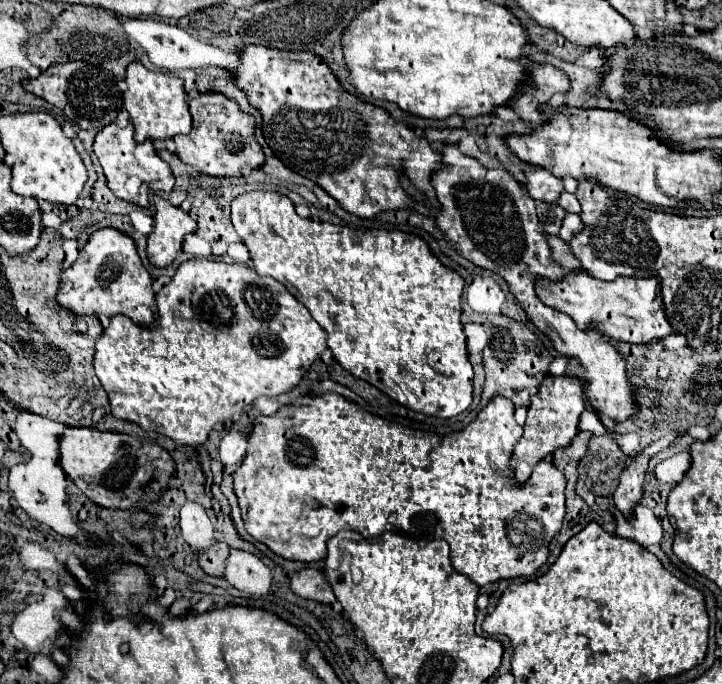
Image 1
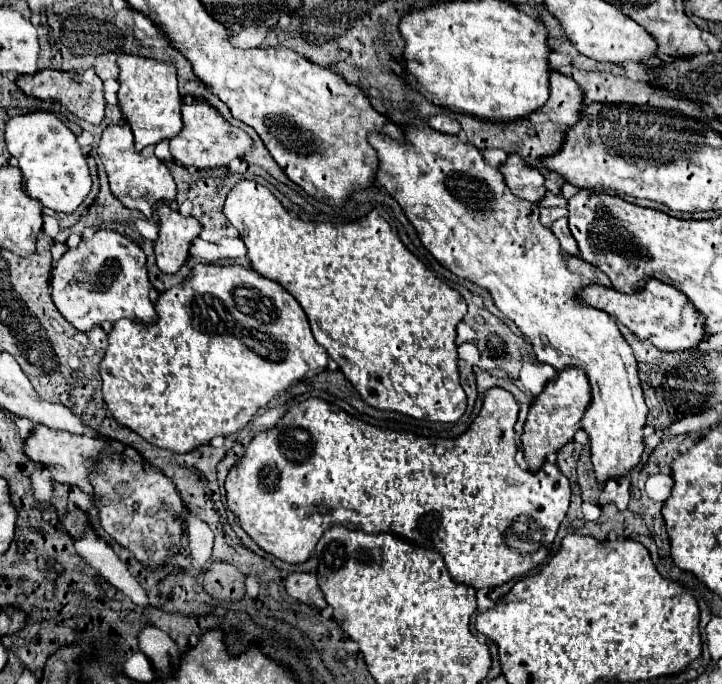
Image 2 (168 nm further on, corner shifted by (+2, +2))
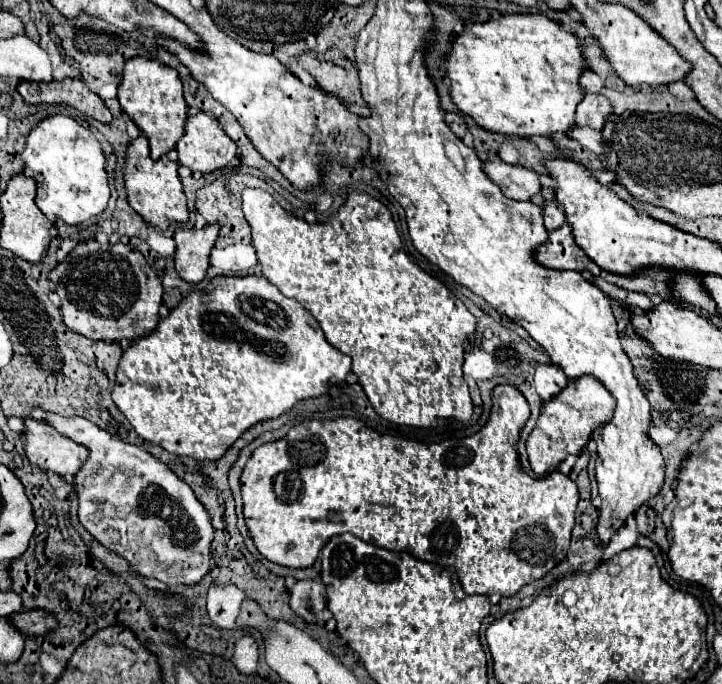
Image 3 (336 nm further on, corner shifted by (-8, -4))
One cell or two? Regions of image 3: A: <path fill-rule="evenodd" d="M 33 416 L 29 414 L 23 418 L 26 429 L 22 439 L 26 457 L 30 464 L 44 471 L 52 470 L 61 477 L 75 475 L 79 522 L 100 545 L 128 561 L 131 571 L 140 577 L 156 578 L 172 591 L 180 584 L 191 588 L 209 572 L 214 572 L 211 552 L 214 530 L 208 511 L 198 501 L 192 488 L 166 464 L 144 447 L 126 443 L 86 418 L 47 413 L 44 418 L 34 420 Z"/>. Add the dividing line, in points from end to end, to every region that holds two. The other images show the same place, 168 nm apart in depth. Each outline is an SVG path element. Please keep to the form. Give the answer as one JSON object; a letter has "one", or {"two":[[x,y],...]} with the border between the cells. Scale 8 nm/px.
{"A":{"two":[[43,420],[87,450],[85,460],[74,474]]}}

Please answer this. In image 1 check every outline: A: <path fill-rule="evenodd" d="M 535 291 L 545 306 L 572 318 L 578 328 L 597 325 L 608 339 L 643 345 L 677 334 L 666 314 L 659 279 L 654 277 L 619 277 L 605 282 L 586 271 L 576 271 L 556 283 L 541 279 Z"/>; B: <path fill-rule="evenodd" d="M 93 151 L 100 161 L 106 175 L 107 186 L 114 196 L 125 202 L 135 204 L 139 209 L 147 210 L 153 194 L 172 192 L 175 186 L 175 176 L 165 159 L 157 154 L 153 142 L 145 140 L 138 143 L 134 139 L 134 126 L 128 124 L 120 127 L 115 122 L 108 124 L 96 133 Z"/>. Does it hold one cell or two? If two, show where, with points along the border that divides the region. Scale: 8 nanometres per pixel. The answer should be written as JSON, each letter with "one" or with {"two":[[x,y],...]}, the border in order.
{"A":"one","B":"one"}

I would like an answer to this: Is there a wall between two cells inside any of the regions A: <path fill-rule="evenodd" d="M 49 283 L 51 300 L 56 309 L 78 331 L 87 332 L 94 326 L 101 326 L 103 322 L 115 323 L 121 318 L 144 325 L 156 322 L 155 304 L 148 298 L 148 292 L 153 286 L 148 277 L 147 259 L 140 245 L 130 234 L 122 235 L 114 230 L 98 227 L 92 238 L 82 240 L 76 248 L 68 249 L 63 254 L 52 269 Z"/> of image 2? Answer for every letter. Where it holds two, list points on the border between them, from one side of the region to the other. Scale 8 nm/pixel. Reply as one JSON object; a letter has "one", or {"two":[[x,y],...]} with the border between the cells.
{"A":"one"}

